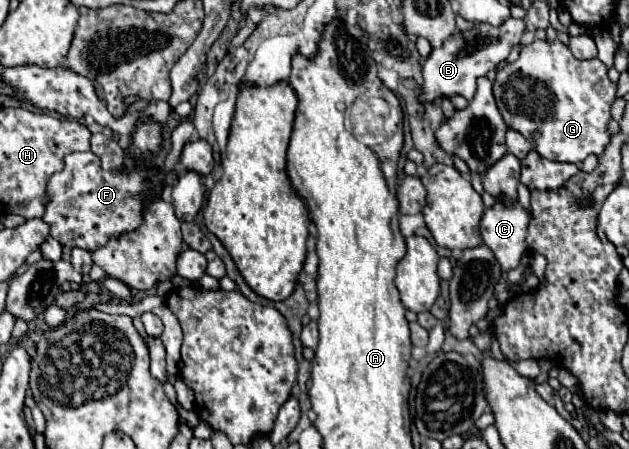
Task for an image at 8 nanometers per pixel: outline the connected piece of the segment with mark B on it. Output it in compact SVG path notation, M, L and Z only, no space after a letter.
M509 17L503 25L493 27L483 23L481 27L469 31L467 35L457 35L451 37L441 49L433 49L431 55L423 63L423 77L425 77L425 87L421 93L421 101L431 101L431 99L441 99L443 95L453 97L453 95L463 95L465 99L471 99L477 89L477 77L487 75L487 71L497 69L499 63L507 59L511 53L511 47L519 43L521 35L525 31L525 19L515 19Z

